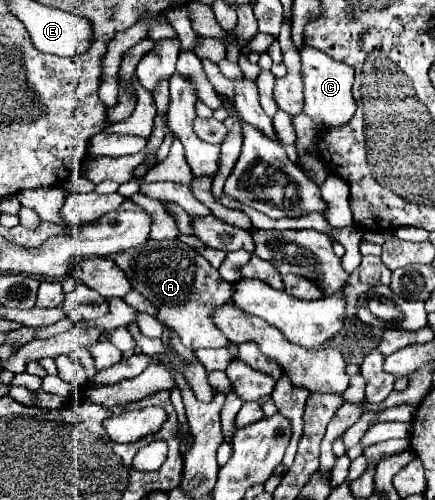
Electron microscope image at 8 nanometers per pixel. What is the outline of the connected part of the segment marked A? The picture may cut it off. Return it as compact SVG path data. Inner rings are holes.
M146 239L134 249L114 253L112 259L126 273L132 287L158 307L156 319L166 327L172 327L188 349L228 345L228 339L210 321L210 313L214 307L232 301L234 287L232 283L222 281L218 271L182 239Z

